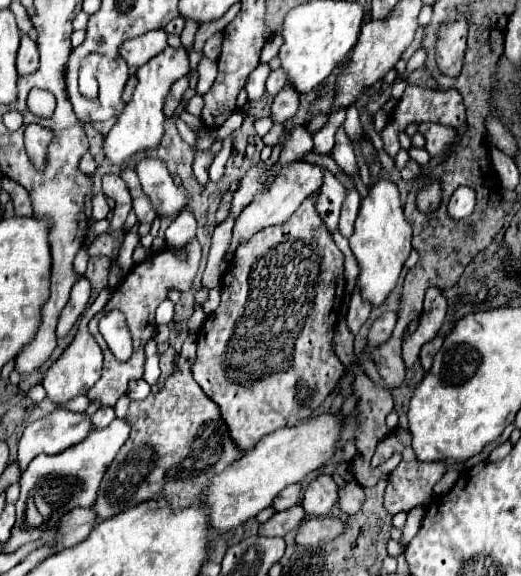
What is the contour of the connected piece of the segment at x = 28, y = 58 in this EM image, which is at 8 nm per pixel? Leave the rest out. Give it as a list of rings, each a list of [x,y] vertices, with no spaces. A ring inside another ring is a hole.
[[[21,35],[21,47],[19,47],[19,53],[17,53],[17,73],[29,75],[31,71],[35,71],[37,65],[39,65],[37,43],[31,41],[29,35]]]

